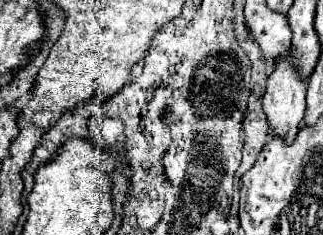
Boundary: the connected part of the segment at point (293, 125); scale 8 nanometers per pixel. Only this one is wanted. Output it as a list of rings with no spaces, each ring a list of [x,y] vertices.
[[[290,59],[282,67],[274,67],[268,77],[266,95],[262,97],[262,111],[266,115],[270,135],[282,137],[288,145],[302,127],[302,115],[306,109],[306,83],[298,83]]]

